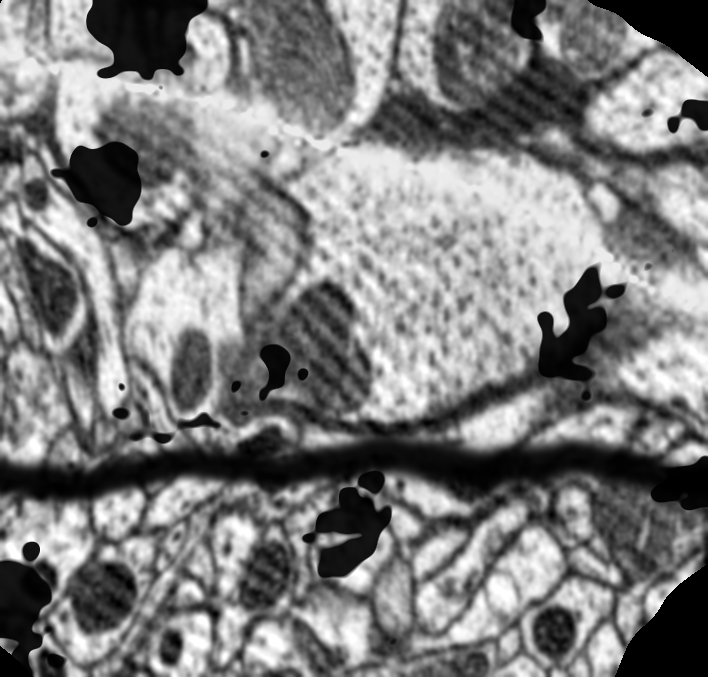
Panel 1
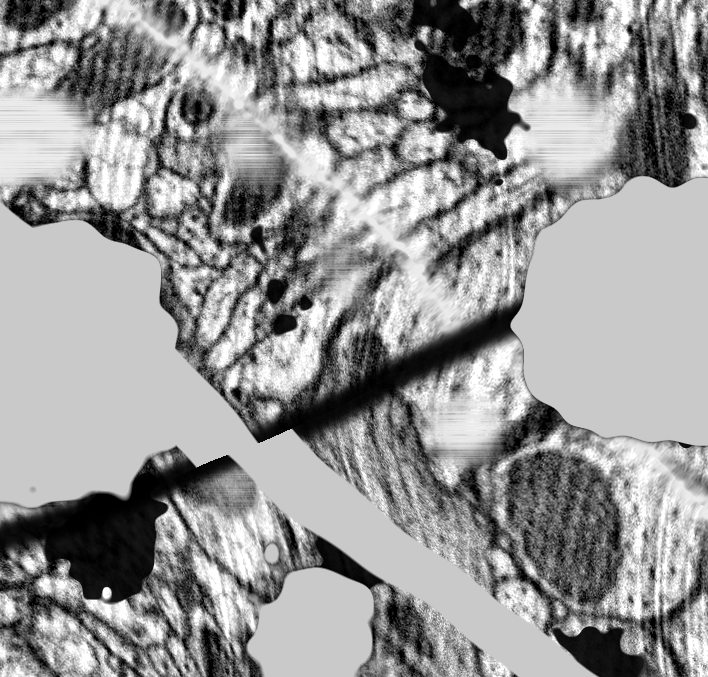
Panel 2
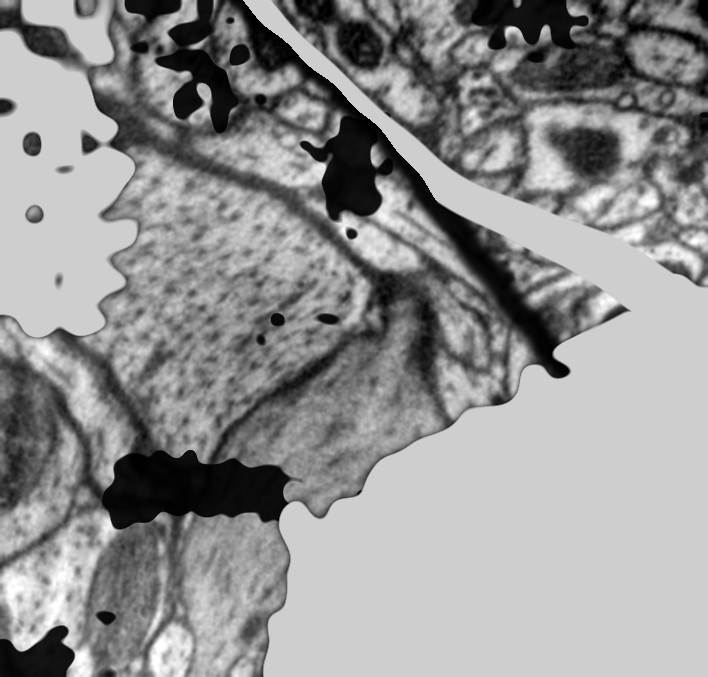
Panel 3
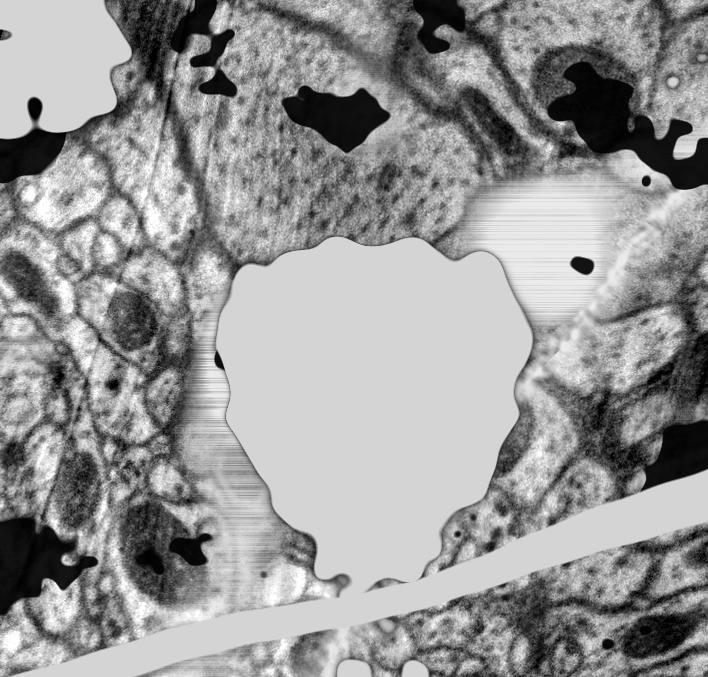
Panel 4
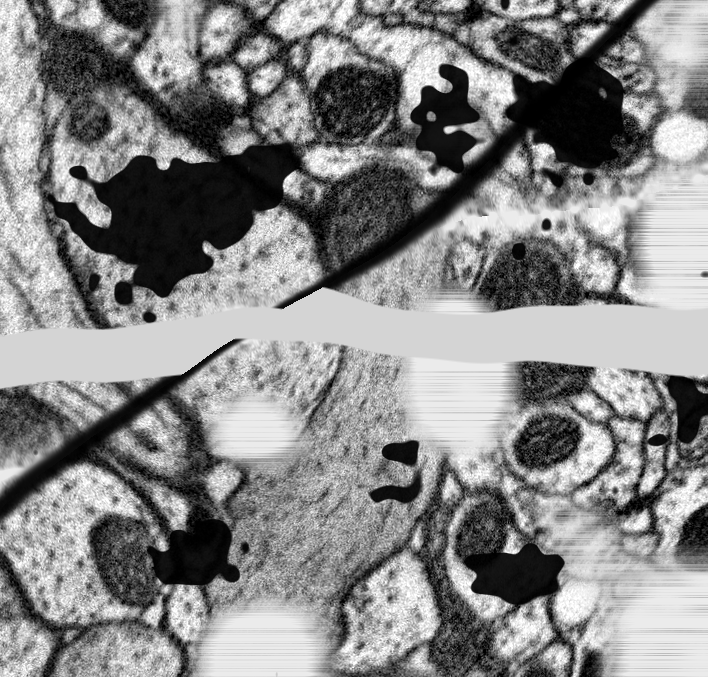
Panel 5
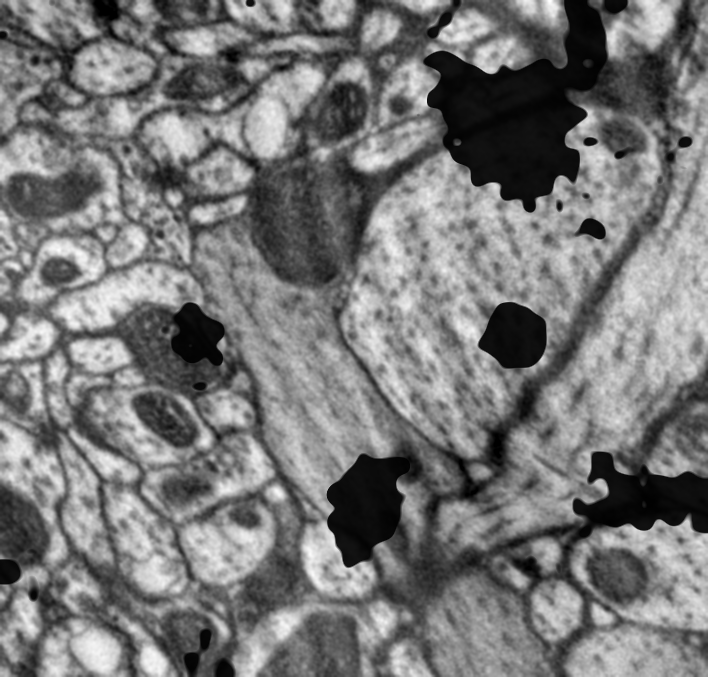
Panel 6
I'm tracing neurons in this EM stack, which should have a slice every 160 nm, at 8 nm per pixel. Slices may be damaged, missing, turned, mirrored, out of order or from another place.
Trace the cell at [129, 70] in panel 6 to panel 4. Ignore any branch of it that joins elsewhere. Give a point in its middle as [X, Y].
[54, 598]

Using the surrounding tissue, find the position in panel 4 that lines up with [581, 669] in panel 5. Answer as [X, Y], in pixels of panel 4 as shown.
[649, 621]

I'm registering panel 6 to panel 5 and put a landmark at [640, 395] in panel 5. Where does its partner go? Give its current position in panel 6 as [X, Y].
[71, 367]

